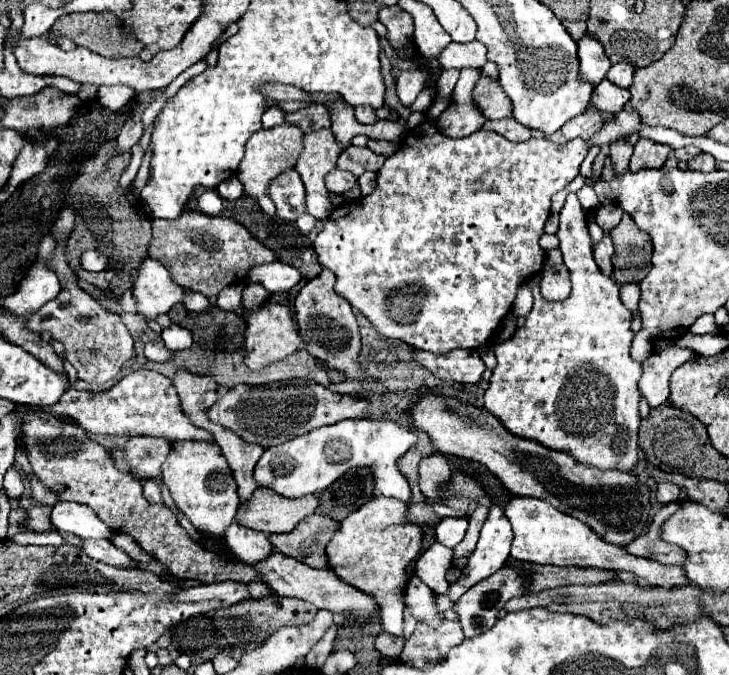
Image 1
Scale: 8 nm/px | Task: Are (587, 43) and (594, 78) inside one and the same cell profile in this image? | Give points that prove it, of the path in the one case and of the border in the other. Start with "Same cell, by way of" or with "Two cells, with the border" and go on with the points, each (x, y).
Same cell, by way of (589, 61)

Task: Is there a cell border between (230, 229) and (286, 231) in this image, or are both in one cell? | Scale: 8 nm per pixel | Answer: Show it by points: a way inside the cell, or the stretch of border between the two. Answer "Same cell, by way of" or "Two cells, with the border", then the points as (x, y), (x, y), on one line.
Two cells, with the border (223, 215), (231, 217), (231, 219), (235, 219), (235, 221), (244, 225), (263, 245), (270, 247), (275, 252), (277, 260)

